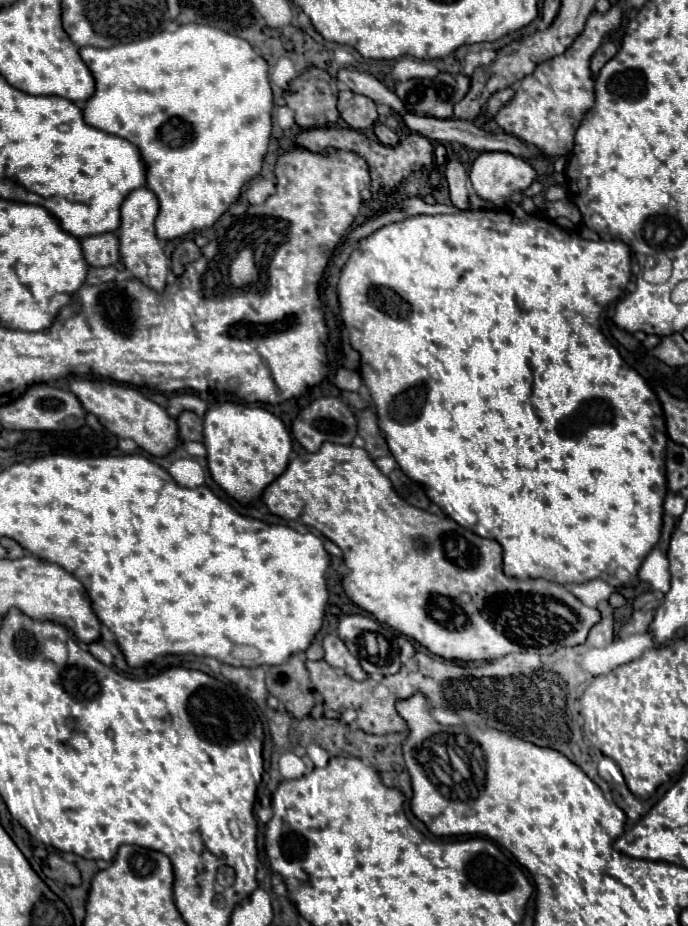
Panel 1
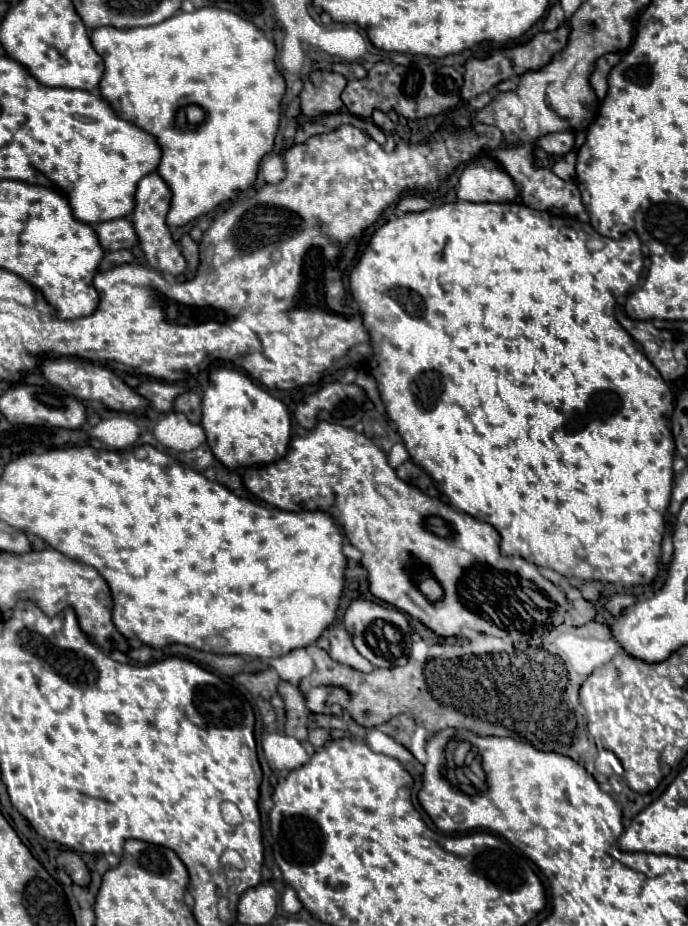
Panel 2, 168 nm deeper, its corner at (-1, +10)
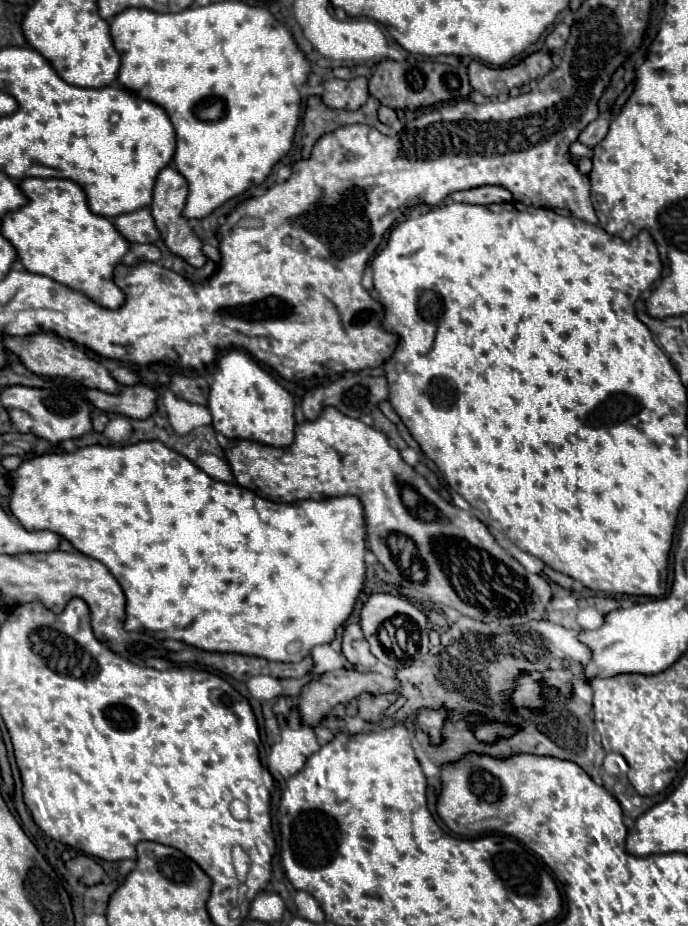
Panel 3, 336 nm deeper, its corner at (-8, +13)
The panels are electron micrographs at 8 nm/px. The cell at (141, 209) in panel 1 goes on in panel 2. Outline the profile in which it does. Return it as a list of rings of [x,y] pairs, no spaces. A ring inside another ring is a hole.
[[[157,172],[147,174],[139,184],[137,184],[137,192],[135,192],[135,210],[133,210],[133,228],[137,230],[137,238],[139,238],[139,248],[145,254],[145,260],[149,262],[151,268],[163,272],[163,274],[181,274],[185,270],[185,258],[181,256],[179,246],[173,242],[171,232],[165,224],[165,214],[169,210],[169,202],[171,202],[171,192],[167,188],[167,184],[163,182],[163,178]]]

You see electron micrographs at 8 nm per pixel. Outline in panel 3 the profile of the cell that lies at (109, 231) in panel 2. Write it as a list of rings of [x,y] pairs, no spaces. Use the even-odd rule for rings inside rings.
[[[148,207],[118,215],[114,225],[130,243],[156,243],[160,239],[160,231]]]

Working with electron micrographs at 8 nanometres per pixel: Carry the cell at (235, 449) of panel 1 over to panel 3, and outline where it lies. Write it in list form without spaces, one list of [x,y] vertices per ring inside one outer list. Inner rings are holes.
[[[232,349],[218,359],[208,409],[212,413],[212,427],[228,439],[250,439],[272,447],[288,447],[294,441],[292,395],[242,349]]]

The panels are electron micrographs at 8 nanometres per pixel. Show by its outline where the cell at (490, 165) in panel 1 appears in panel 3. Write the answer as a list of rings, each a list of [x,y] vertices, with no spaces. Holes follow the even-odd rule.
[[[484,185],[484,187],[452,193],[450,197],[458,203],[472,203],[472,205],[490,205],[490,203],[508,203],[508,201],[512,201],[510,191],[506,191],[504,187],[496,187],[496,185]]]

